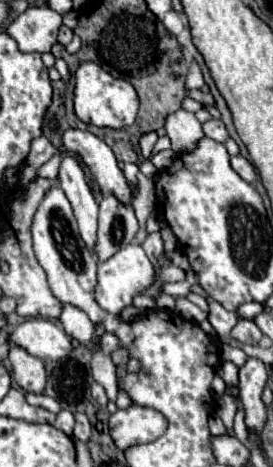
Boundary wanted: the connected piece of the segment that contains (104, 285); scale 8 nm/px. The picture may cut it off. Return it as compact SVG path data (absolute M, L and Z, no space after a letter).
M130 243L128 247L118 251L108 261L98 263L98 285L94 291L94 299L104 311L118 315L124 307L132 305L132 297L136 293L142 293L144 289L148 289L152 285L152 279L154 279L154 269L152 269L152 263L146 257L144 249L136 243Z

